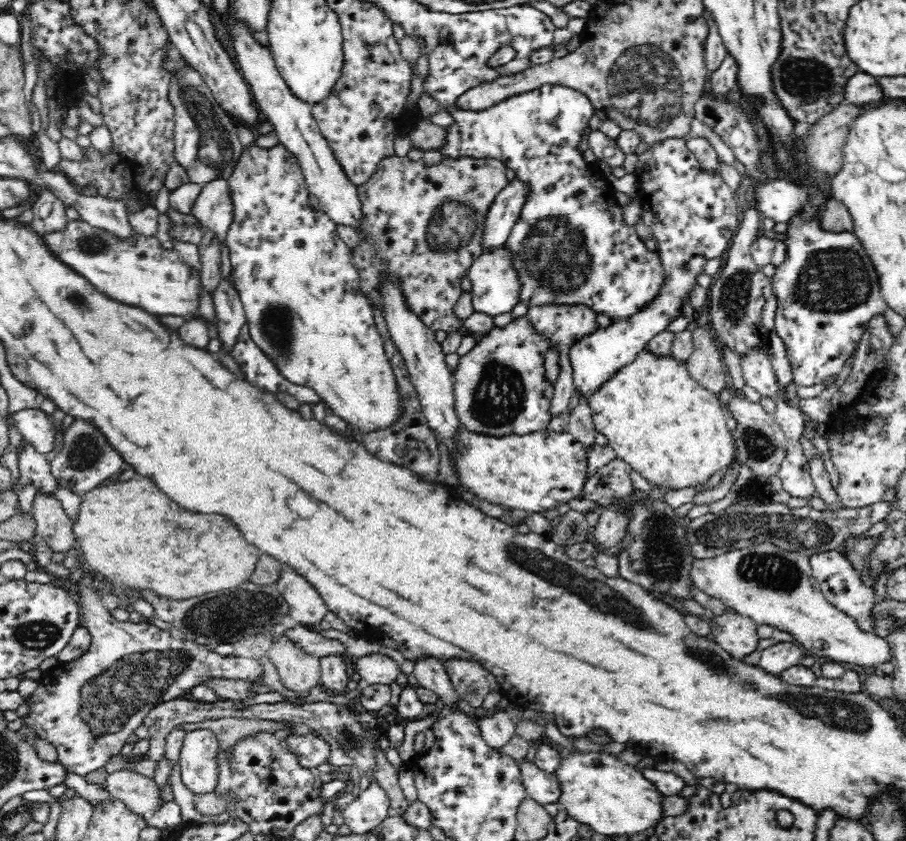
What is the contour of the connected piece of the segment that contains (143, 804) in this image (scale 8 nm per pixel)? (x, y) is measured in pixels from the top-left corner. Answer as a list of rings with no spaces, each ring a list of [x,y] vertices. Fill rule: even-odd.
[[[118,770],[109,773],[105,787],[114,799],[143,816],[154,813],[163,805],[155,780],[136,771]]]

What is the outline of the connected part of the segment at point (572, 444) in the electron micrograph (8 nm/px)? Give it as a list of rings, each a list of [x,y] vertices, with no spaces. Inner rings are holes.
[[[459,424],[451,444],[450,462],[468,492],[490,504],[551,515],[562,503],[581,498],[587,478],[586,447],[570,433],[546,429],[530,434],[492,436]]]

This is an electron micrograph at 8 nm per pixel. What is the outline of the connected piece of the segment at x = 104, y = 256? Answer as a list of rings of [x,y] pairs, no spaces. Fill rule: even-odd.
[[[79,219],[70,220],[62,230],[44,233],[40,237],[49,254],[84,276],[98,292],[108,294],[122,304],[140,306],[150,314],[171,314],[187,319],[198,317],[201,279],[188,269],[175,249],[162,248],[154,235],[120,240]],[[100,268],[106,268],[106,274],[96,274]]]

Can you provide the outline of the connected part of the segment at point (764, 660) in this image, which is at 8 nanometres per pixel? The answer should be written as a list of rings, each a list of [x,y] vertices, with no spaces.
[[[778,642],[774,646],[770,646],[762,650],[762,656],[758,666],[774,673],[778,677],[778,673],[792,665],[800,665],[803,663],[804,656],[798,644],[793,642]]]

